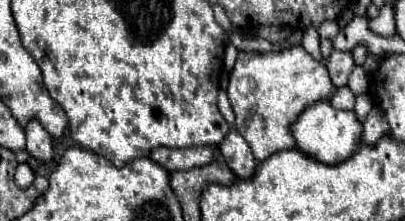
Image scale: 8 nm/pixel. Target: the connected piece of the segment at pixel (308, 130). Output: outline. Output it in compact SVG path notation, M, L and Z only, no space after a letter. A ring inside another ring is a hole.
M319 100L313 106L303 110L303 114L297 118L291 130L297 140L297 148L301 152L325 164L339 164L347 160L359 148L361 134L363 134L363 122L357 118L353 110L339 110L339 108L333 108L329 100Z

